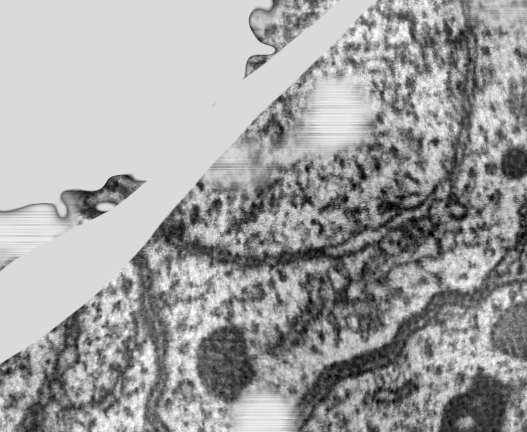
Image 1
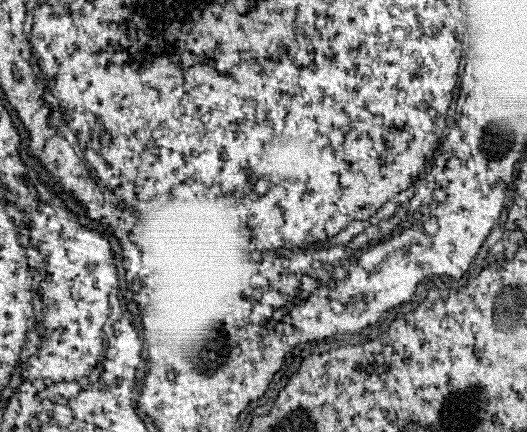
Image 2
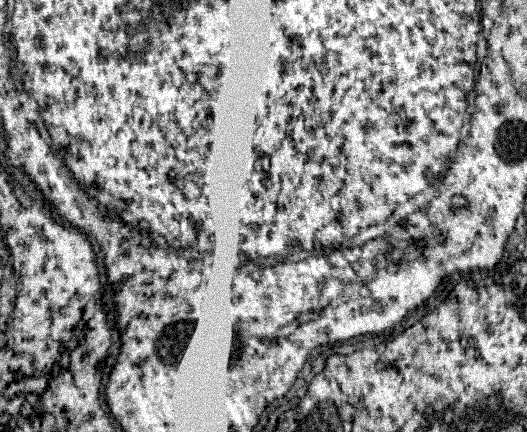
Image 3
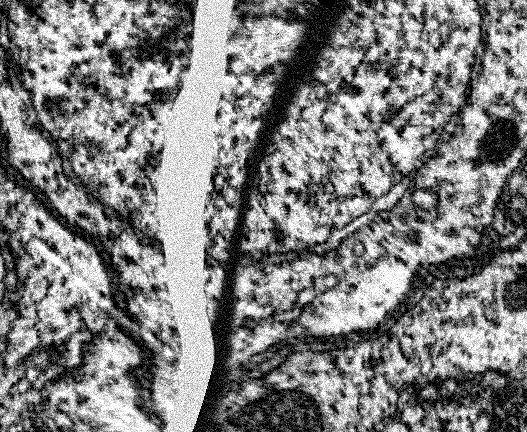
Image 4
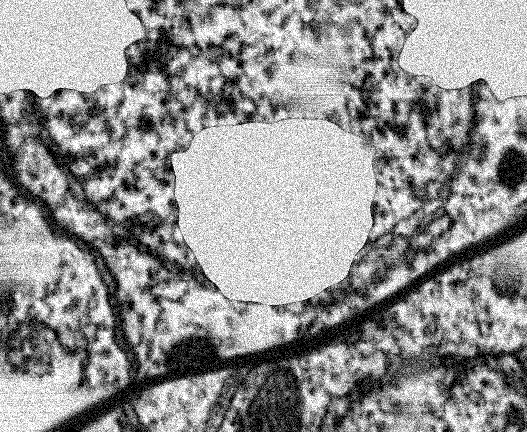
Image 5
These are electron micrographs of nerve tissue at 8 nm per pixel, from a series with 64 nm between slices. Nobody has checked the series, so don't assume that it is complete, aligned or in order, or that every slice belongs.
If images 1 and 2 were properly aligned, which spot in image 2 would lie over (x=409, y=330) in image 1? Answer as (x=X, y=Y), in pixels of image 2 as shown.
(x=395, y=314)

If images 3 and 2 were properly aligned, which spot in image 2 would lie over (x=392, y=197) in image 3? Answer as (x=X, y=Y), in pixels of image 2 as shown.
(x=379, y=197)

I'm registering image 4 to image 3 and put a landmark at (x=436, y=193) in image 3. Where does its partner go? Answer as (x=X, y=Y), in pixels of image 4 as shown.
(x=408, y=188)

